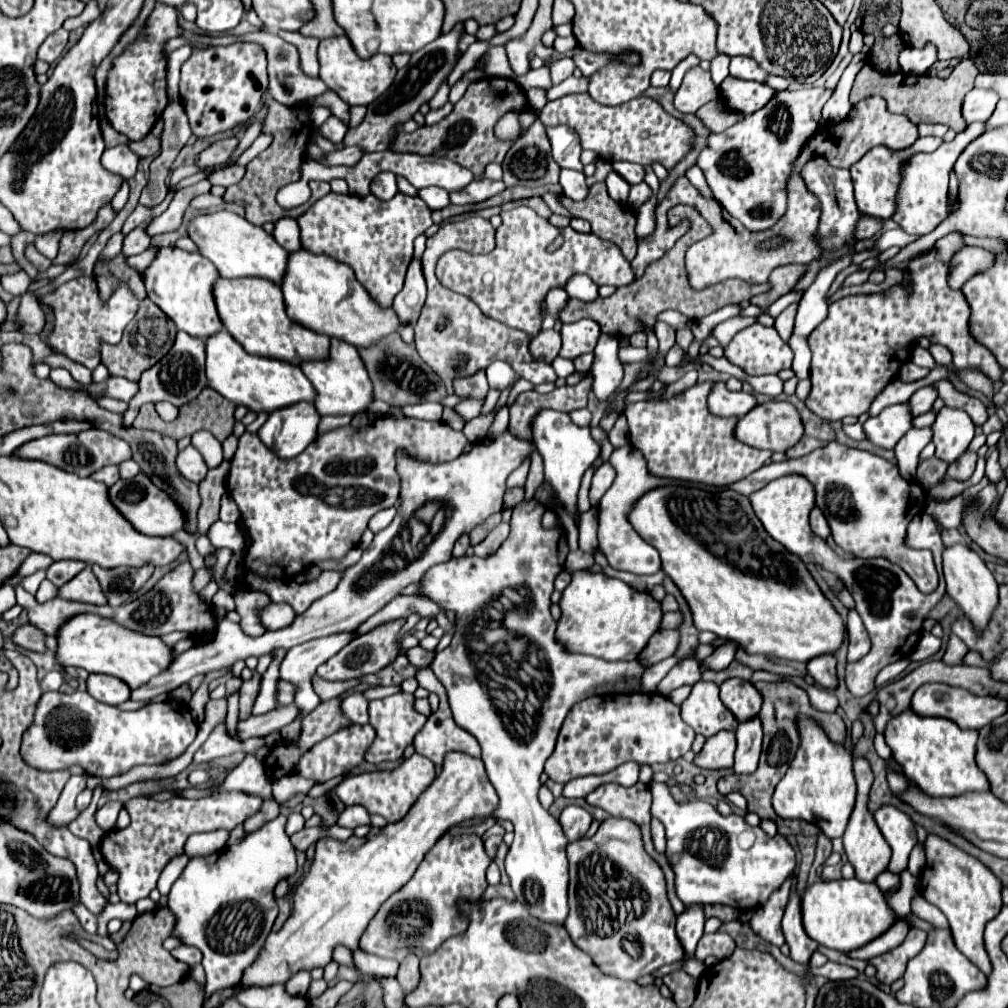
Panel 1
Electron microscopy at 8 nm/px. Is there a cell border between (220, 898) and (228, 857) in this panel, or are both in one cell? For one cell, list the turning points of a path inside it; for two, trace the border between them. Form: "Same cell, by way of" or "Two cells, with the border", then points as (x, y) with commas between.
Same cell, by way of (225, 878)

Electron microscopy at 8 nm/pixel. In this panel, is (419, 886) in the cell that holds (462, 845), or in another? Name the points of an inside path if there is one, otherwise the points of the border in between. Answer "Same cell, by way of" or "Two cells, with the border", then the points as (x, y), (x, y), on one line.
Same cell, by way of (445, 866)

